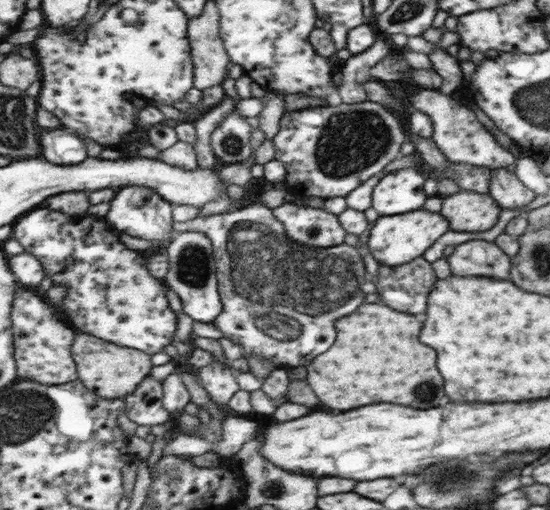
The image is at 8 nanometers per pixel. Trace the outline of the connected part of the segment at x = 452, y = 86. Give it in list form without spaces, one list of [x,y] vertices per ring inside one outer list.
[[[433,49],[427,56],[431,67],[442,78],[442,83],[436,90],[442,91],[443,94],[459,92],[463,73],[458,65],[458,61],[448,55],[444,49]]]

